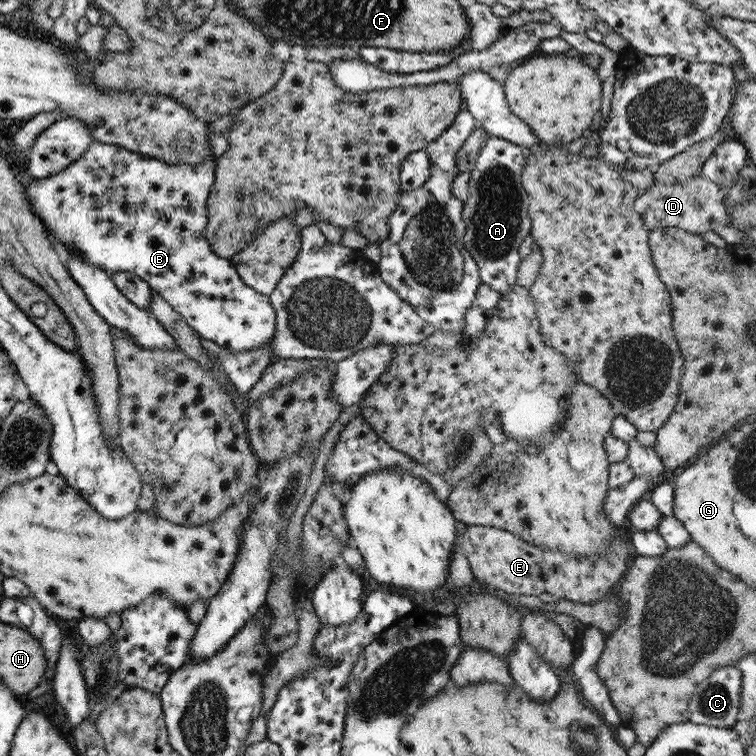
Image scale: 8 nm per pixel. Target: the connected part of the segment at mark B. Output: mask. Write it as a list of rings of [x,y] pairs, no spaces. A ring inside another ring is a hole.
[[[93,141],[85,152],[81,153],[81,156],[77,157],[77,160],[73,161],[66,168],[63,168],[60,172],[53,173],[45,178],[34,179],[29,181],[24,188],[24,194],[31,206],[31,210],[37,214],[37,218],[41,218],[43,226],[47,228],[47,233],[53,236],[53,240],[60,250],[77,250],[77,254],[87,262],[87,264],[93,264],[97,266],[99,270],[103,270],[108,274],[113,272],[131,272],[135,277],[141,278],[143,282],[148,284],[151,290],[155,290],[169,306],[183,319],[183,322],[194,330],[196,334],[199,334],[201,338],[205,340],[211,340],[223,349],[229,349],[229,351],[243,351],[257,347],[272,339],[274,334],[275,324],[275,311],[269,302],[267,296],[261,293],[255,292],[254,288],[249,288],[249,285],[243,284],[243,281],[239,278],[235,270],[235,266],[232,265],[230,259],[224,259],[213,254],[211,246],[205,242],[203,233],[205,225],[207,224],[207,205],[206,200],[209,196],[214,181],[214,160],[203,160],[199,165],[195,167],[189,167],[186,165],[165,165],[161,160],[155,160],[153,158],[143,158],[138,155],[137,152],[129,152],[129,150],[123,150],[117,146],[111,144],[103,144],[97,141]],[[129,204],[131,204],[131,213],[135,216],[135,223],[129,224]]]

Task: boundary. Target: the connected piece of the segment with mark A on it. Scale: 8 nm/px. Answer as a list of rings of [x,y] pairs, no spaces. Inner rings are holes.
[[[487,135],[467,181],[469,195],[461,211],[461,220],[465,224],[463,248],[478,266],[480,281],[499,291],[499,294],[507,293],[516,282],[517,266],[521,259],[517,248],[530,232],[530,218],[526,211],[528,196],[520,180],[527,155],[528,148],[516,145],[509,139]]]

